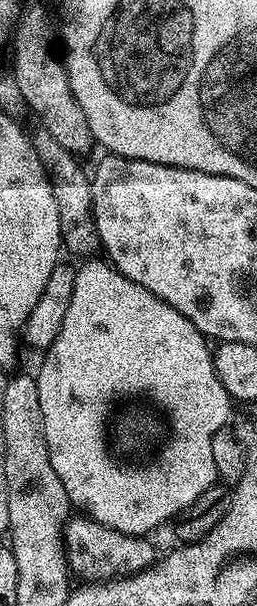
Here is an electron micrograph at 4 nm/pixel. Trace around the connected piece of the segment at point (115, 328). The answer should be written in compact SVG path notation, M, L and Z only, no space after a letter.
M90 257L83 263L86 264L76 270L76 285L72 289L72 301L68 304L64 325L60 325L56 341L47 347L41 356L42 368L36 371L40 413L44 413L42 428L48 441L48 457L52 457L52 469L56 469L56 477L60 477L64 484L71 504L77 510L78 507L82 510L79 512L95 519L100 525L111 527L125 535L146 537L151 534L149 531L156 530L161 523L169 524L175 517L187 511L209 487L219 482L220 467L218 471L218 463L214 460L214 434L229 424L232 418L232 400L224 385L220 385L220 377L216 377L211 344L205 335L198 332L196 325L192 325L192 321L184 317L184 313L144 289L144 285L136 285L136 281L124 277L118 272L118 268L105 258Z

